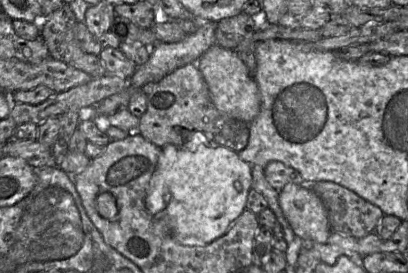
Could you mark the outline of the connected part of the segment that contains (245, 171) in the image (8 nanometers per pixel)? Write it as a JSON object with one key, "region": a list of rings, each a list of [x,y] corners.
{"region":[[[190,132],[187,133],[187,139],[182,146],[166,145],[161,148],[155,171],[149,183],[145,204],[148,212],[153,216],[154,219],[164,219],[166,221],[166,226],[169,233],[177,242],[186,246],[204,246],[223,236],[234,221],[246,209],[247,196],[251,188],[251,169],[246,162],[239,158],[237,152],[220,146],[214,141],[209,141],[202,132]]]}

